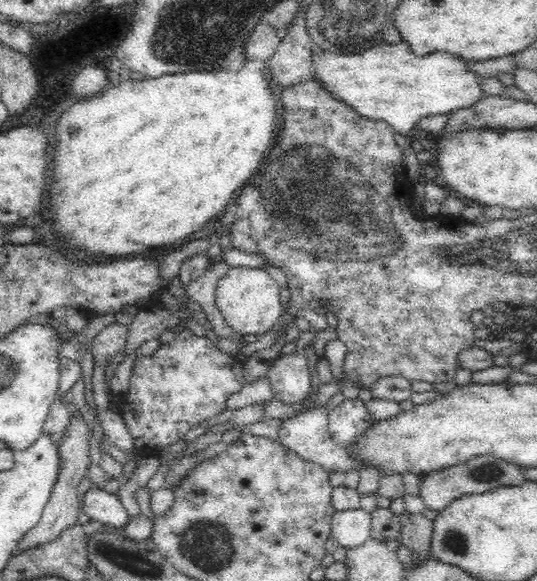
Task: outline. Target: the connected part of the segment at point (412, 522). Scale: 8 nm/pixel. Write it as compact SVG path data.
M409 512L400 516L399 521L401 544L415 554L415 565L419 559L429 558L431 539L433 539L433 522L425 518L422 513Z

